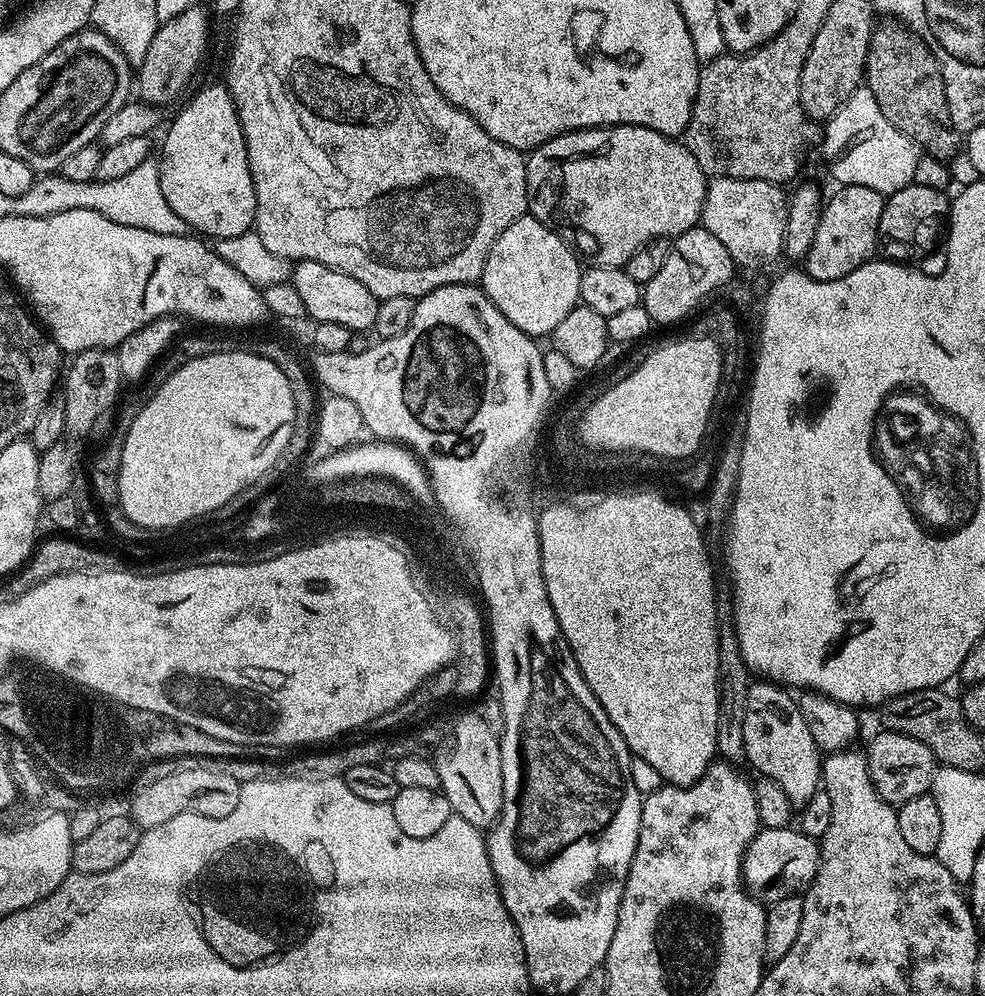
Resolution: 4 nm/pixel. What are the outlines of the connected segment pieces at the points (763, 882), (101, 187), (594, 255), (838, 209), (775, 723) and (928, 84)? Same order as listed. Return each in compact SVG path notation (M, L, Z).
M799 827L786 828L762 828L756 832L754 852L756 848L756 889L754 894L761 904L767 906L774 902L782 902L782 898L801 895L812 884L812 880L822 867L820 860L820 845L811 840L806 834L802 834Z
M146 160L129 173L119 173L118 177L110 180L105 178L74 182L72 179L52 172L48 178L48 212L61 212L70 209L92 209L119 224L129 224L136 229L151 230L158 234L183 235L188 228L185 220L173 212L170 204L160 189L162 175L159 165L152 160Z
M585 128L576 132L566 132L553 139L547 140L542 146L533 149L526 160L527 184L529 193L529 213L538 220L549 226L559 226L563 220L596 220L596 248L588 248L585 246L590 238L586 235L586 226L580 222L576 226L576 236L573 240L574 248L577 253L585 261L591 265L603 265L606 256L606 244L614 244L616 246L632 246L633 249L639 249L642 245L652 239L673 239L697 227L703 217L705 194L707 192L708 177L705 175L698 160L694 158L694 154L690 152L687 145L671 137L646 136L643 129L633 128Z
M853 184L839 187L836 193L825 201L821 212L821 220L814 240L804 257L804 270L808 276L818 281L832 281L854 271L858 266L869 263L875 257L876 242L879 243L879 222L886 198L868 186L854 186Z
M756 683L760 684L750 685L744 696L744 717L740 720L744 756L756 774L778 782L787 796L807 798L822 787L822 750L814 742L793 693L779 684Z
M896 22L873 27L869 39L868 60L864 75L866 86L874 94L879 110L910 138L917 149L941 161L951 161L959 155L962 133L950 122L950 110L946 106L946 86L943 74L934 54L923 41Z

